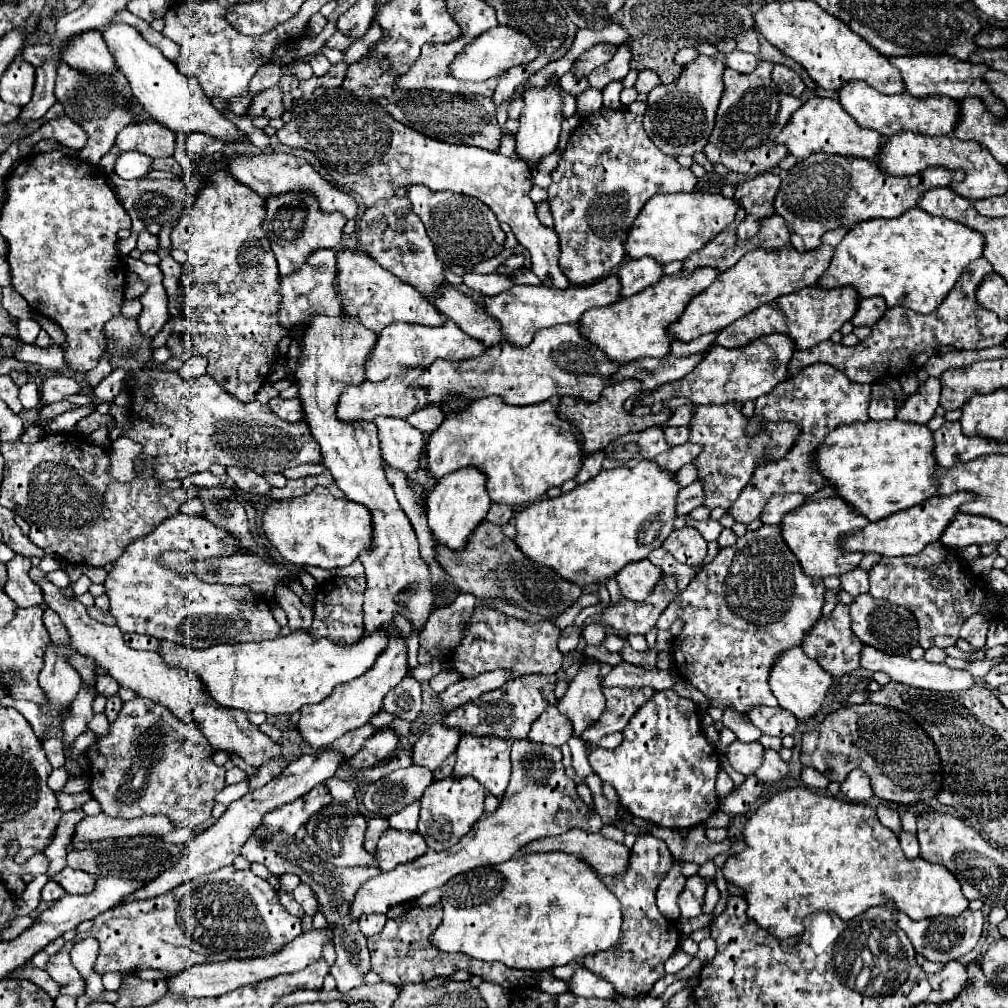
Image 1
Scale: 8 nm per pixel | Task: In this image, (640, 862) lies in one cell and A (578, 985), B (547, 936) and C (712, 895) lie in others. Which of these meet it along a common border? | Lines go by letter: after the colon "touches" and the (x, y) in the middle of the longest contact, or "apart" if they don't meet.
A: touches (601, 977)
B: touches (621, 924)
C: apart

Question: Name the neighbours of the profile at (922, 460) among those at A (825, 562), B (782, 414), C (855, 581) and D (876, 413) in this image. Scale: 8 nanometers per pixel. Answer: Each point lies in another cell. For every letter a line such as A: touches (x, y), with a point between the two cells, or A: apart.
A: touches (853, 507)
B: touches (824, 441)
C: apart
D: touches (883, 419)

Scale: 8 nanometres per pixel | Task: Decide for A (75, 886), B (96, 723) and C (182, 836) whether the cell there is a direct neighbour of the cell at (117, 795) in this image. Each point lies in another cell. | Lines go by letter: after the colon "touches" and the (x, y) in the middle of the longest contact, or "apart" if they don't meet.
A: apart
B: touches (106, 731)
C: touches (184, 827)

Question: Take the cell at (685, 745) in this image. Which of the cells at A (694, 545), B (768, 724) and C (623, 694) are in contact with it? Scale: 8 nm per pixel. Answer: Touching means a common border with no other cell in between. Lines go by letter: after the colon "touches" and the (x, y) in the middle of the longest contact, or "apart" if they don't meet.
A: apart
B: apart
C: touches (639, 709)

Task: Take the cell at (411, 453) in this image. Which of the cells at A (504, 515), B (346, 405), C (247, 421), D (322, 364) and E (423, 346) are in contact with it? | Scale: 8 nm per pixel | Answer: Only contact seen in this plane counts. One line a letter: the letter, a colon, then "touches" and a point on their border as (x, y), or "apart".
A: apart
B: touches (389, 416)
C: apart
D: touches (379, 442)
E: apart

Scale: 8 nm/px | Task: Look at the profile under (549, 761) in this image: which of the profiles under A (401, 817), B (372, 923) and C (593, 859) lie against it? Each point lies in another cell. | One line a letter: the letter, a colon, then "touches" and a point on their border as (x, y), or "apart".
A: apart
B: touches (369, 914)
C: touches (560, 834)

